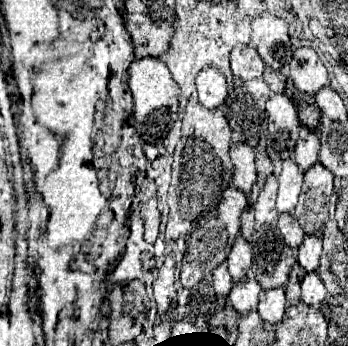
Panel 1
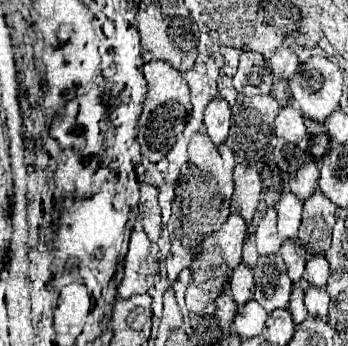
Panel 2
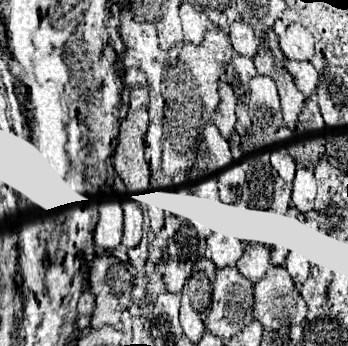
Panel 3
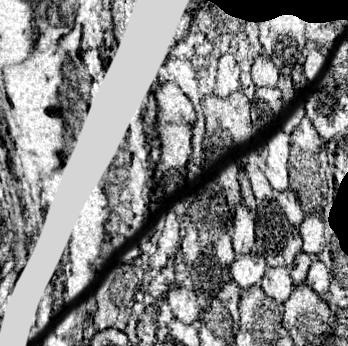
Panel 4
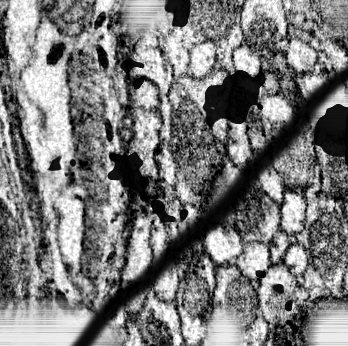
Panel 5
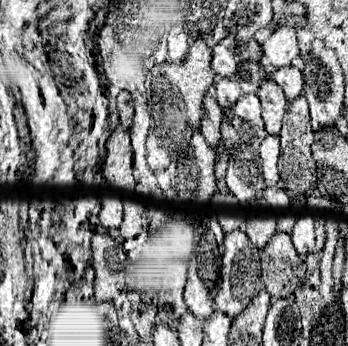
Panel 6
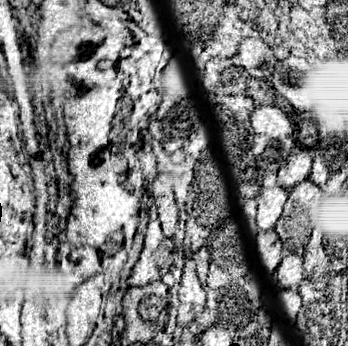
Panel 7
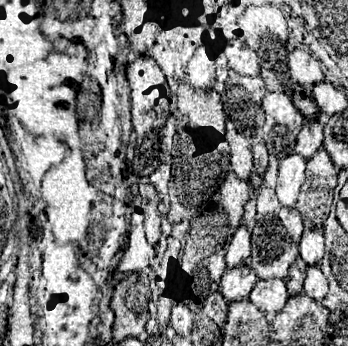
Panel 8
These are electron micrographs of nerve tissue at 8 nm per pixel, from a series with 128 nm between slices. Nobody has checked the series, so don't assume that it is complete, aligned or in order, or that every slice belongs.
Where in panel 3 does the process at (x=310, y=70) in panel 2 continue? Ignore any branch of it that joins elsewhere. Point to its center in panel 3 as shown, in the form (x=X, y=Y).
(x=299, y=44)

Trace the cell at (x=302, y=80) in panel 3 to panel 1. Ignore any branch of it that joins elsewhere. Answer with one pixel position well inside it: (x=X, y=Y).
(x=332, y=106)

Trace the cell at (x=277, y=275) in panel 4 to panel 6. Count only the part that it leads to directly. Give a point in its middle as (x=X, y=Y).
(x=261, y=227)

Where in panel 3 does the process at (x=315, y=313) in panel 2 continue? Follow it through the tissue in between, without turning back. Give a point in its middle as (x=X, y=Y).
(x=298, y=263)

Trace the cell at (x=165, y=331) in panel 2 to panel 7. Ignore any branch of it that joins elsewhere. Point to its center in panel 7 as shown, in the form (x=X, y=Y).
(x=193, y=294)

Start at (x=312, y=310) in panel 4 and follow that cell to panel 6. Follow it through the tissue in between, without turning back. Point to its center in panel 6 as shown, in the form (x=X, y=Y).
(x=281, y=270)

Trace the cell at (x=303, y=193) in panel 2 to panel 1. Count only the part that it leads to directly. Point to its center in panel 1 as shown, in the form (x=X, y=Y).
(x=306, y=153)

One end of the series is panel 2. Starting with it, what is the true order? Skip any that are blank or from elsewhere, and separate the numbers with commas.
2, 7, 1, 8, 4, 5, 3, 6

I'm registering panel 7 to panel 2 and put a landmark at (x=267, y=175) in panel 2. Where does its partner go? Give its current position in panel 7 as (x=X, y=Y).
(x=249, y=181)

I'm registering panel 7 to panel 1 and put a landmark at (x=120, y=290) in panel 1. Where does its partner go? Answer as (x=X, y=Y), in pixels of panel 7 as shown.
(x=134, y=286)

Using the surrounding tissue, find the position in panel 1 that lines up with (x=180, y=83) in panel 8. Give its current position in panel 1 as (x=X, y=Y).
(x=179, y=83)

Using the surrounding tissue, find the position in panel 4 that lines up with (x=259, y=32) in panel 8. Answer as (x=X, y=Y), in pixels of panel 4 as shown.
(x=284, y=46)

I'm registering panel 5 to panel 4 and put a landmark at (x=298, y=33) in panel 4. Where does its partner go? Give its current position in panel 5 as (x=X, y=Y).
(x=282, y=29)

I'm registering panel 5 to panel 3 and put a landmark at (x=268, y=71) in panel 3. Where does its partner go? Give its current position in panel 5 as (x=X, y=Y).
(x=274, y=81)

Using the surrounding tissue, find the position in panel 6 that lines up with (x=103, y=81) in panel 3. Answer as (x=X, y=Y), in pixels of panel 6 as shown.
(x=95, y=101)

